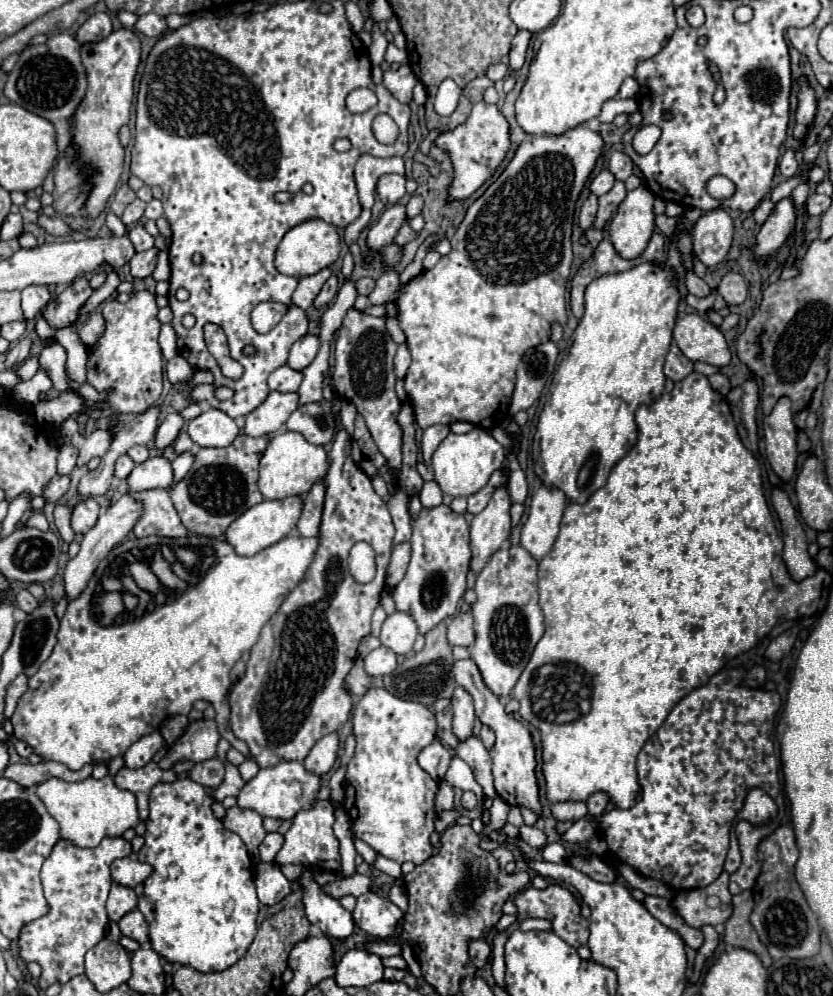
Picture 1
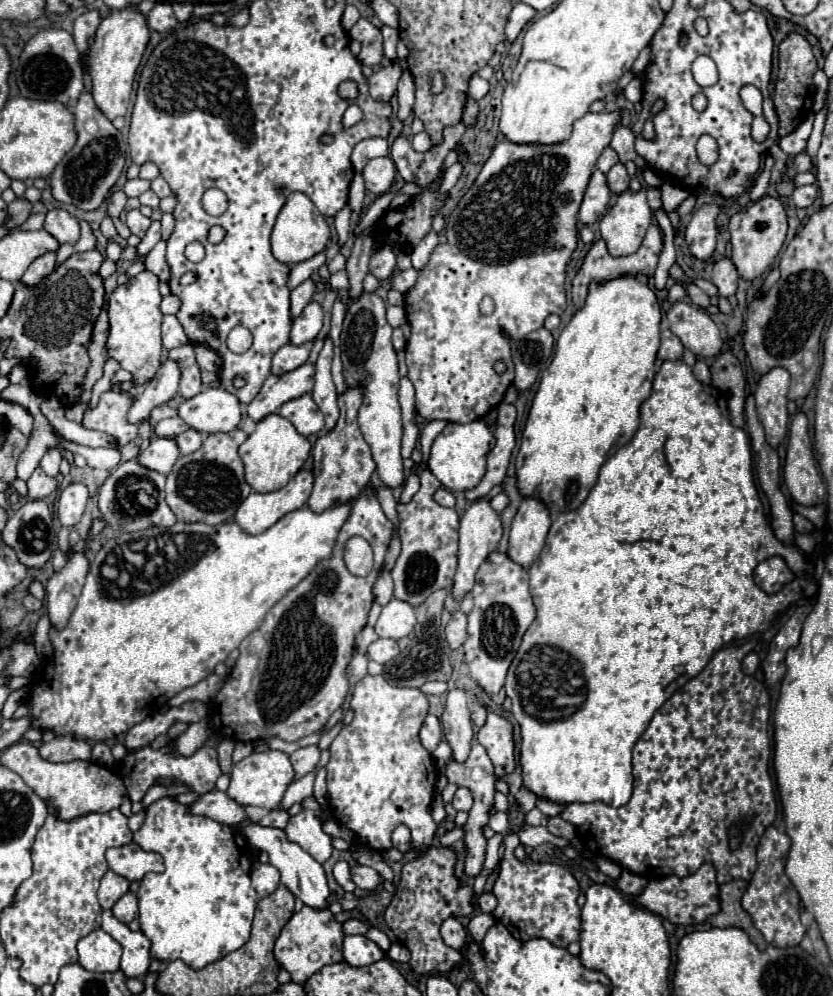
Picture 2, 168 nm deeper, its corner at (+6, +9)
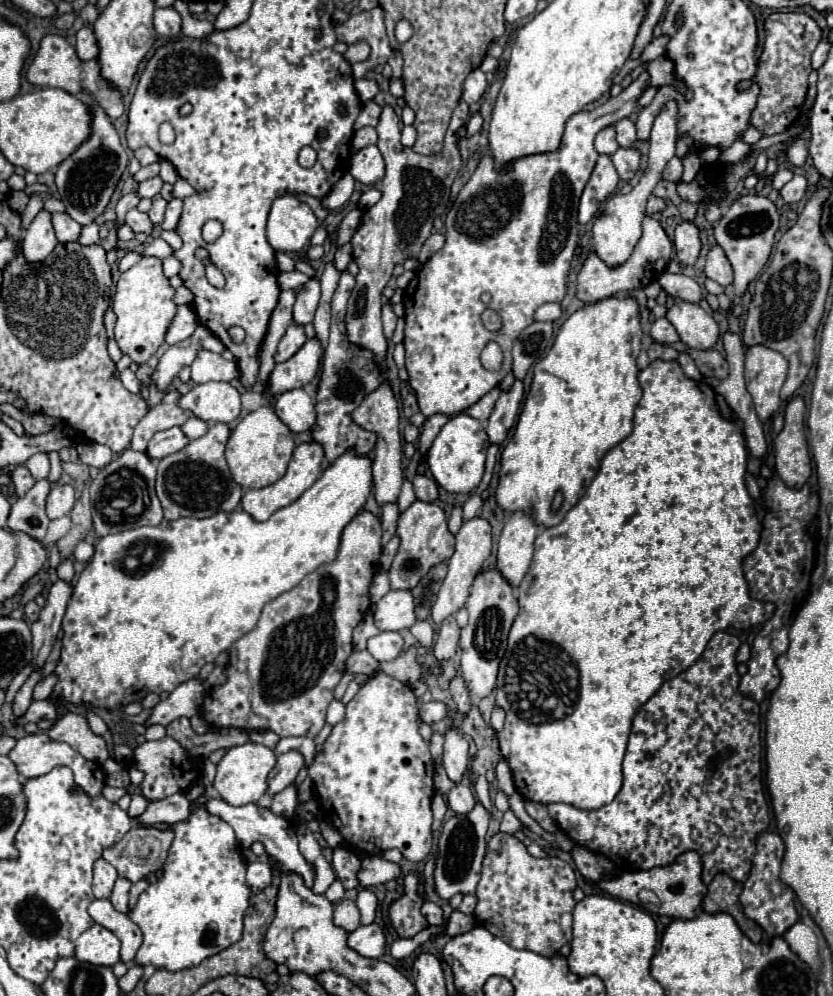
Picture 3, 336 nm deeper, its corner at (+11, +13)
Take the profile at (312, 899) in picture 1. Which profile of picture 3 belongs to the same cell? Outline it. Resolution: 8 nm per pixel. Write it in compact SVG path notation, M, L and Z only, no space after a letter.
M210 799L210 803L206 803L206 811L212 813L212 815L218 815L222 817L230 827L234 827L234 833L236 833L236 839L242 843L242 847L250 847L252 843L260 841L264 847L266 847L266 853L270 855L272 861L276 861L278 869L284 871L284 873L294 873L294 875L300 875L304 879L304 885L308 889L312 889L314 885L314 865L310 865L304 855L298 851L298 841L296 841L296 835L294 835L294 825L284 819L284 817L278 817L274 813L270 813L268 809L264 807L258 807L254 803L248 803L248 805L240 805L240 807L234 807L234 805L228 805L226 801L222 799Z

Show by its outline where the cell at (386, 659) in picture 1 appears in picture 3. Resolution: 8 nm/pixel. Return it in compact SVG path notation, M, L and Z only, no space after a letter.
M378 633L376 637L368 639L368 651L376 661L390 661L400 655L404 641L400 633Z

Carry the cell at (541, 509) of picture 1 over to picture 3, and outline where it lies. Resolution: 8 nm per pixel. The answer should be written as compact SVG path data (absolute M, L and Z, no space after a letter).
M514 511L508 515L498 541L498 569L514 587L518 587L530 567L536 535L538 523L528 513Z

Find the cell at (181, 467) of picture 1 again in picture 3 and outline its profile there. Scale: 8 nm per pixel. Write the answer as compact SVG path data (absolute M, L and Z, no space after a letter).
M190 417L190 419L182 425L182 431L184 431L184 435L186 435L188 439L198 439L198 437L202 437L202 435L206 433L206 429L208 429L208 423L206 423L206 421L200 421L198 417Z

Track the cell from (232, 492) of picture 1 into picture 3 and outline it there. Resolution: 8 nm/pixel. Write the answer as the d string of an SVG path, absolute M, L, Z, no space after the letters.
M214 423L204 437L190 441L184 449L168 455L158 463L156 495L164 507L164 519L180 517L210 517L220 511L234 511L242 499L242 487L232 479L224 449L230 429L224 423Z

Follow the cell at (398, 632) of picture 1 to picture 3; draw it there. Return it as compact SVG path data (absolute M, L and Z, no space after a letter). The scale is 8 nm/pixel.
M388 591L374 611L374 623L380 631L402 631L416 623L414 599L410 591Z

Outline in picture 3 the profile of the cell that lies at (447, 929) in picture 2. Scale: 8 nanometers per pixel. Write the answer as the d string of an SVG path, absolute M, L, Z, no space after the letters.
M424 901L422 905L422 915L428 919L428 923L432 927L442 927L444 925L444 913L442 913L442 907L432 903L432 901Z

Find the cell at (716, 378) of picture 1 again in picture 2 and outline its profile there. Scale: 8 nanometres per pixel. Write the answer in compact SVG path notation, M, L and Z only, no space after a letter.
M697 359L697 363L693 365L693 371L695 371L695 377L701 381L701 383L711 383L711 373L709 373L709 365L705 363L705 359Z

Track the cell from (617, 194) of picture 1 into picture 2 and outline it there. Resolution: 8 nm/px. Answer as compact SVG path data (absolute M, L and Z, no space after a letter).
M617 163L615 167L611 167L607 173L607 179L609 179L609 187L613 193L623 193L629 187L629 173L623 163Z

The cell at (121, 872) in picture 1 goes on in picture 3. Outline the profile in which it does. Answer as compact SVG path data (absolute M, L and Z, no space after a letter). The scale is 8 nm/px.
M132 827L118 843L106 847L102 857L120 877L136 883L162 867L172 839L174 833L170 829L158 831L154 827Z

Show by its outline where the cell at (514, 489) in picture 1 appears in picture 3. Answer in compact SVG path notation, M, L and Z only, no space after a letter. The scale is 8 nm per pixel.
M455 506L448 519L448 529L452 534L456 534L463 523L463 510L461 506Z

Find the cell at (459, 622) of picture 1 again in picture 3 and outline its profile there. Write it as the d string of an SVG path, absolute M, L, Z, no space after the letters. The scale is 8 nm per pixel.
M450 615L440 623L440 631L436 637L436 645L434 645L434 655L438 661L450 659L456 653L458 647L458 639L460 639L460 627L456 623L456 619Z

